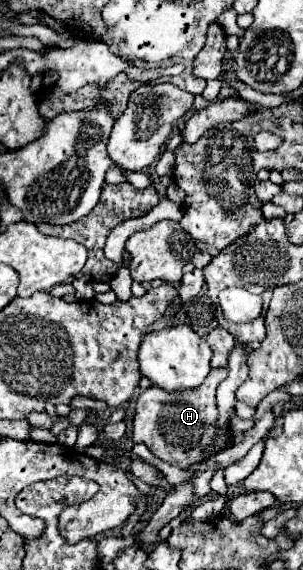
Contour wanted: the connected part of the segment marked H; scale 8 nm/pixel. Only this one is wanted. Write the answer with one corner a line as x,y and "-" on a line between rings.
211,370
199,388
183,392
167,392
163,388
151,386
143,390
137,398
135,420
133,420
133,442
145,444
157,458
171,466
191,466
203,460
205,450
213,446
217,436
217,402
215,388
227,378
227,370

